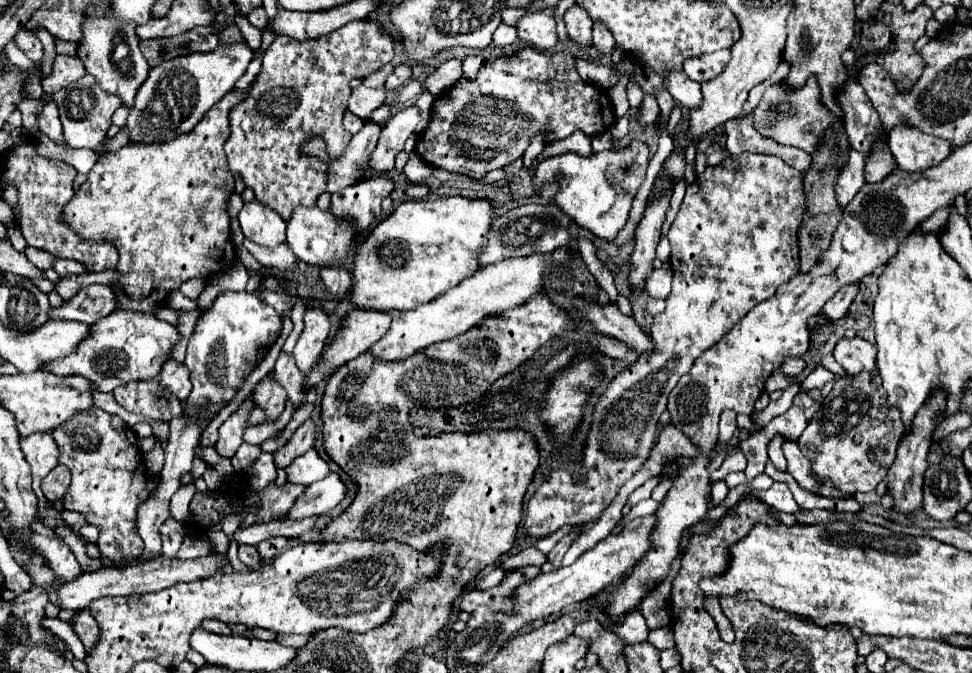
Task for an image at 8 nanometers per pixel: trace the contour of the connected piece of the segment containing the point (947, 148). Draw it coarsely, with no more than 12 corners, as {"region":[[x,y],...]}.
{"region":[[894,127],[888,147],[904,171],[942,163],[952,145],[914,127]]}

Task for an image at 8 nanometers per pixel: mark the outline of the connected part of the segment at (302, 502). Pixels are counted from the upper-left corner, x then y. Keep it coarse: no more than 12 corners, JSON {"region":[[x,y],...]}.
{"region":[[336,473],[308,485],[280,519],[328,513],[344,499]]}

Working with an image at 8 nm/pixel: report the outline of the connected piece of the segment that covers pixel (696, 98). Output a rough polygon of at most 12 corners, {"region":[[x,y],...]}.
{"region":[[668,71],[664,85],[678,103],[700,103],[700,83]]}

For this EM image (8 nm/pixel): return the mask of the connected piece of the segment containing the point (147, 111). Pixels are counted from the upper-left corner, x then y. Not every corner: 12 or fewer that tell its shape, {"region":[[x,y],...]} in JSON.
{"region":[[246,43],[152,67],[124,125],[130,143],[192,131],[244,75]]}

